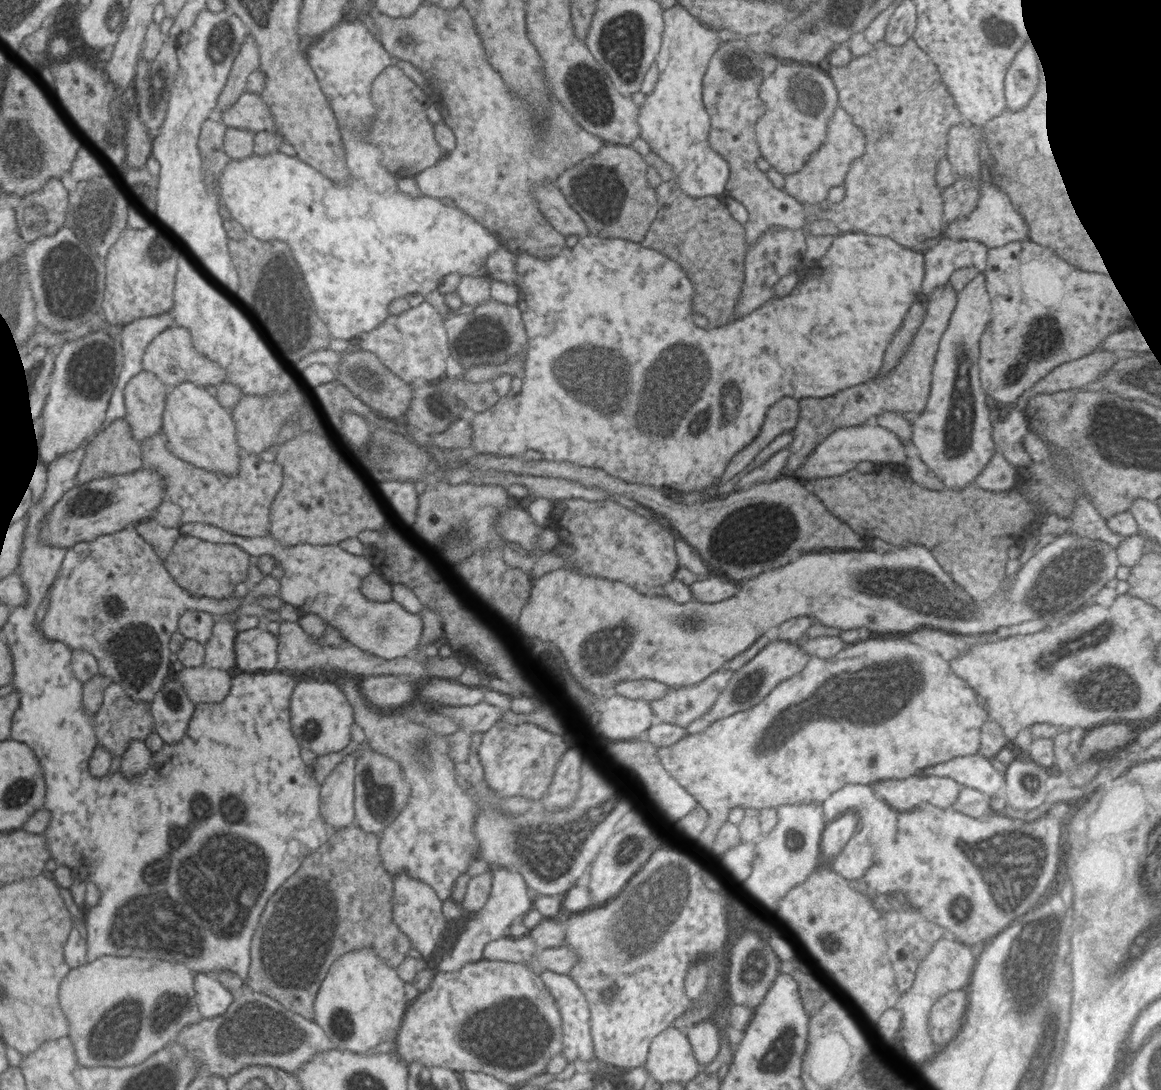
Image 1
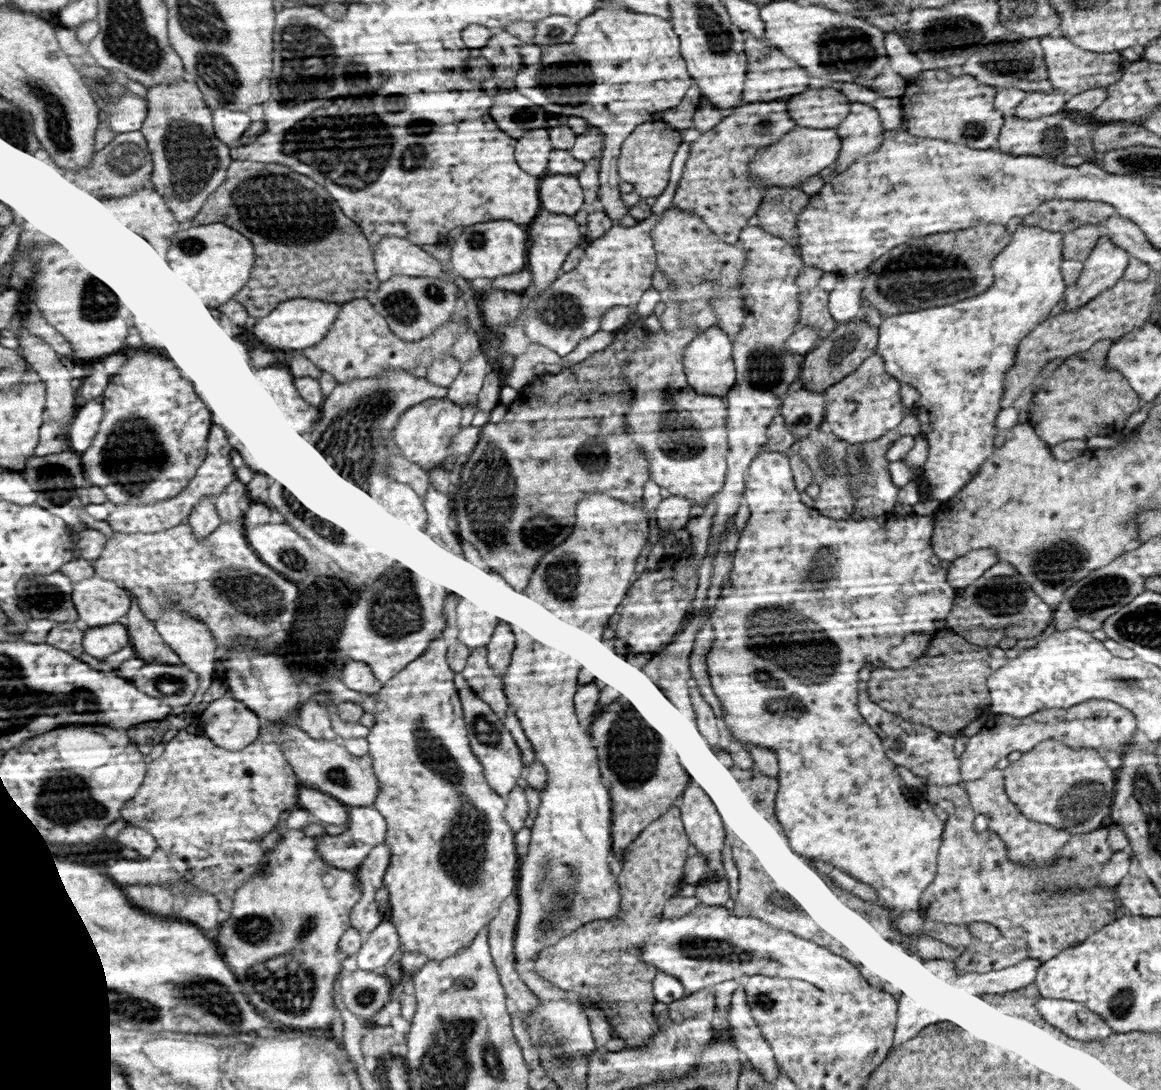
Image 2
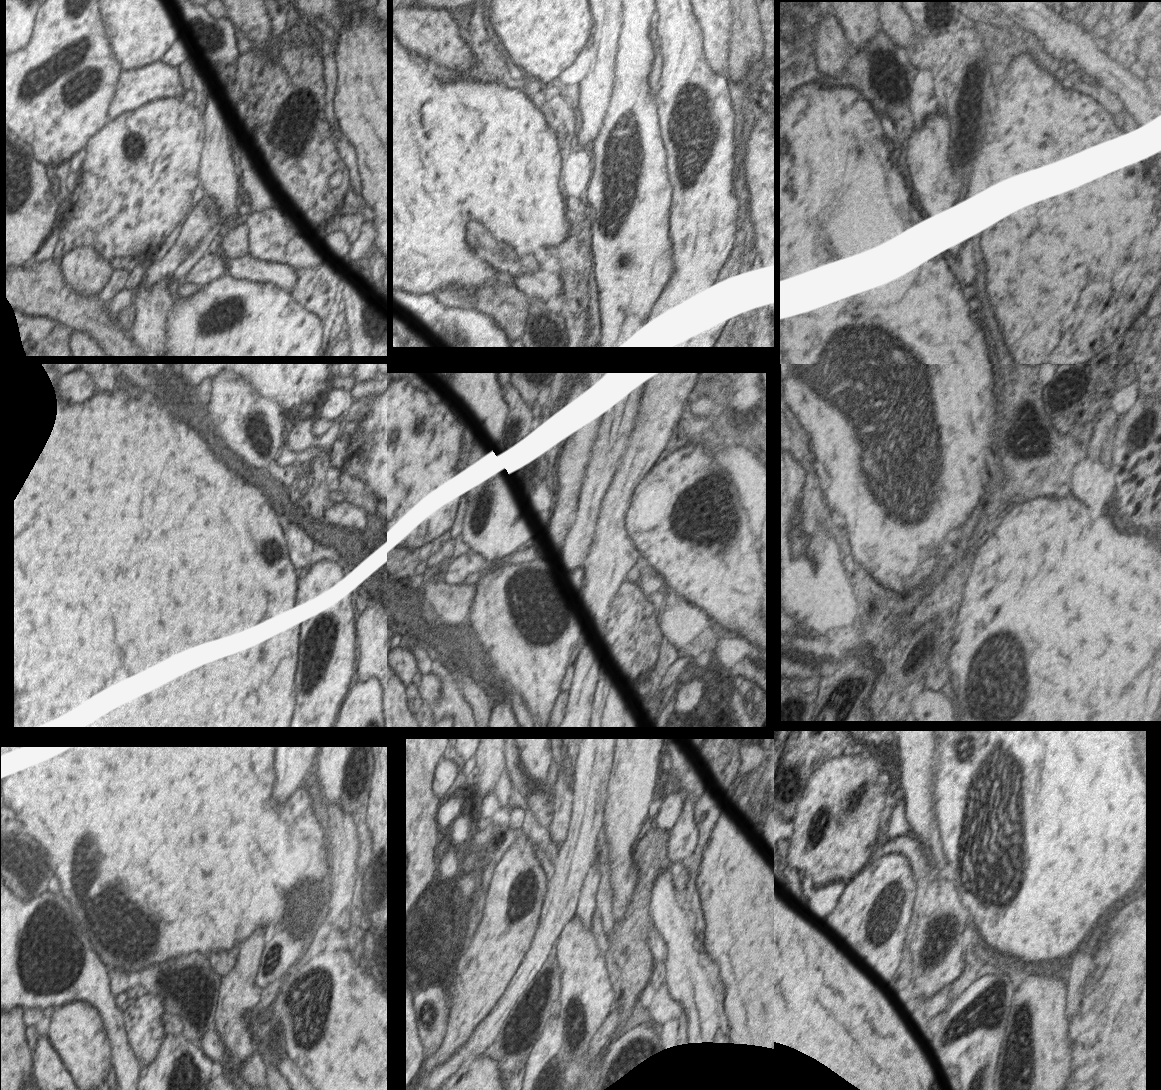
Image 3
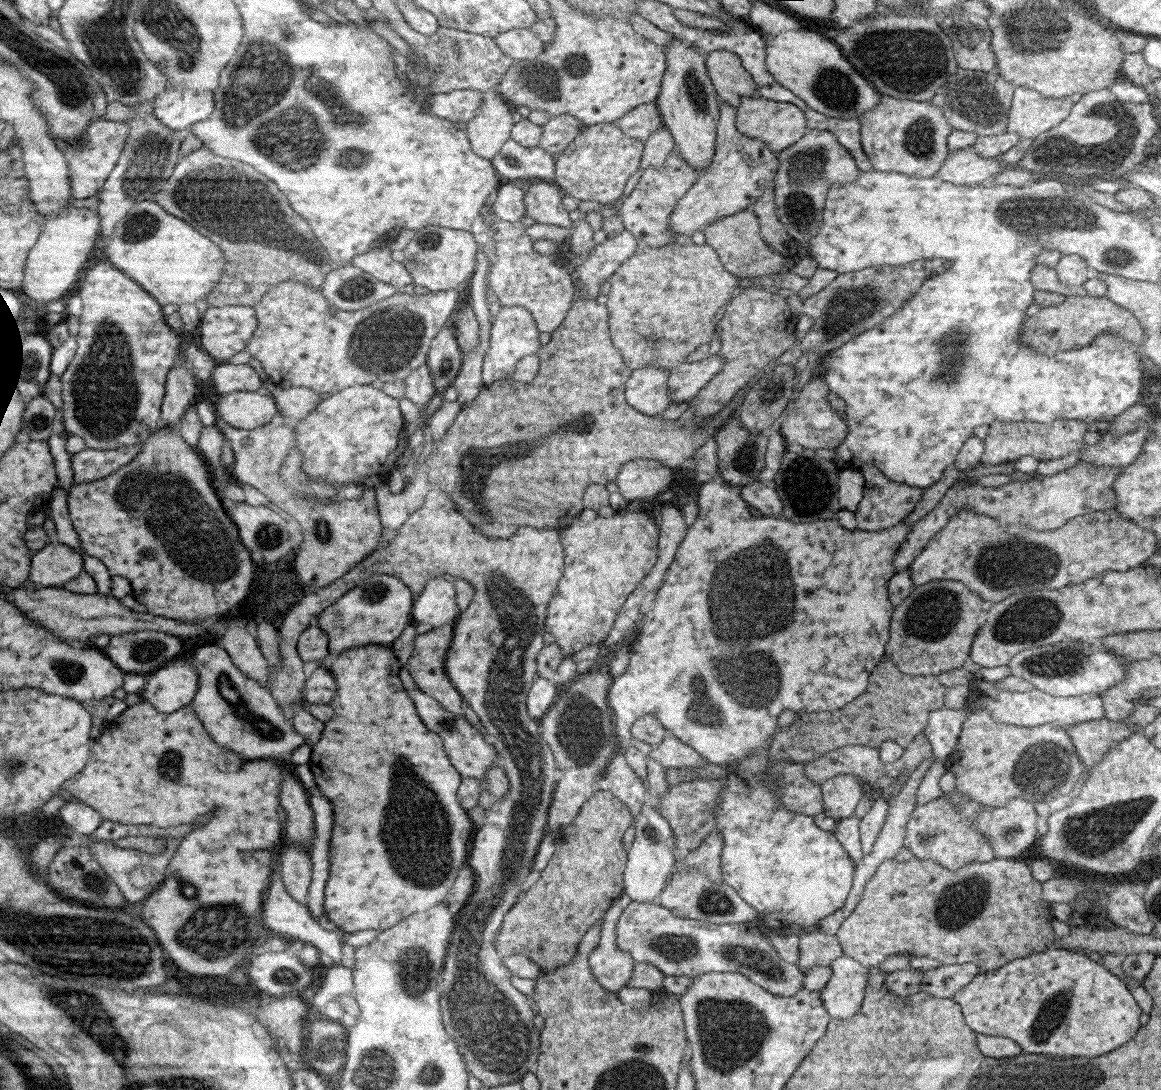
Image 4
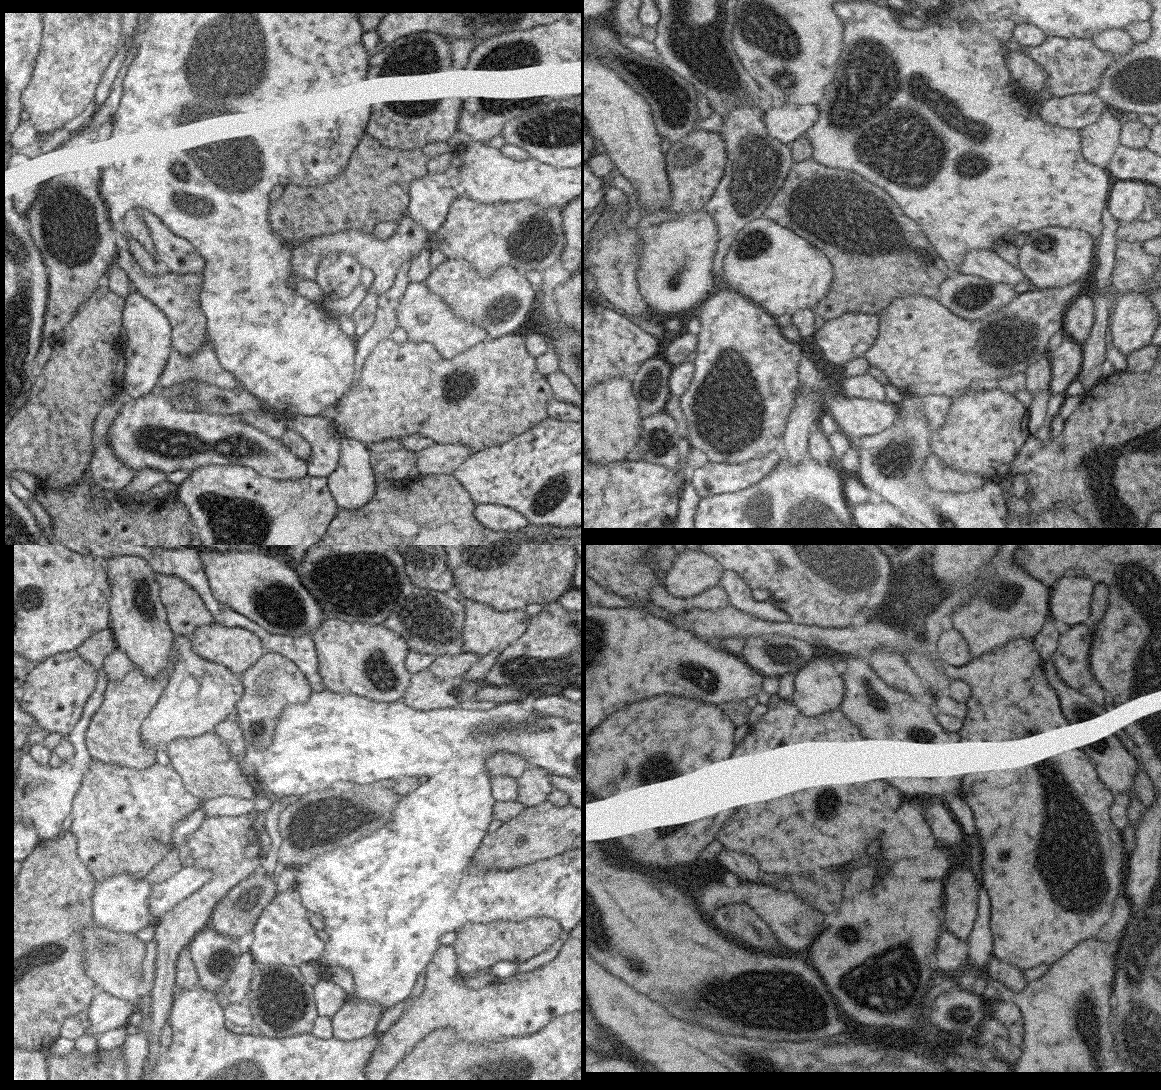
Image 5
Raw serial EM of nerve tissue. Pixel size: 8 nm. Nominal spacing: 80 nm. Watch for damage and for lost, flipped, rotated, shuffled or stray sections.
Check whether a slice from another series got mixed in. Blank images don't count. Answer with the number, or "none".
3

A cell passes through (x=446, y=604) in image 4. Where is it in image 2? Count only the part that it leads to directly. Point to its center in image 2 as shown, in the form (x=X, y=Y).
(x=477, y=619)

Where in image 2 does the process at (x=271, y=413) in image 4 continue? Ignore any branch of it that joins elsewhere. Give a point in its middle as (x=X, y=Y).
(x=277, y=387)

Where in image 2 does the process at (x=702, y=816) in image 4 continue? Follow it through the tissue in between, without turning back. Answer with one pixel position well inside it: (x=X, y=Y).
(x=762, y=895)

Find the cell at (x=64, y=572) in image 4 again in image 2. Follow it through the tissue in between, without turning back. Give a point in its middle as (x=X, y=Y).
(x=99, y=601)

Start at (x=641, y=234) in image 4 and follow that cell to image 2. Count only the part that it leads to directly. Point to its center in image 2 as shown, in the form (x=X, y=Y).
(x=717, y=187)

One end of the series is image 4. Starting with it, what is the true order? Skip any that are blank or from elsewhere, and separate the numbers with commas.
4, 5, 1, 2

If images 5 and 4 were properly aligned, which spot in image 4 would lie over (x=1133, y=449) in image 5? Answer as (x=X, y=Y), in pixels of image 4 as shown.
(x=504, y=457)

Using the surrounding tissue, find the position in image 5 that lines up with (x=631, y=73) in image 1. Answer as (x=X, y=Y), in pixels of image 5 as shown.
(x=530, y=134)

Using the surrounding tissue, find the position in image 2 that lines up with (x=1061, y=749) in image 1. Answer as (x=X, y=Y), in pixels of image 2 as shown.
(x=392, y=1033)

